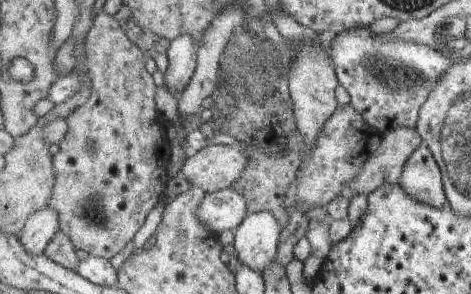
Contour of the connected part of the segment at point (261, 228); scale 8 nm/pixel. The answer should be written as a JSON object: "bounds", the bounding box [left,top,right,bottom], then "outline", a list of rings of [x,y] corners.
{"bounds":[233,210,280,275],"outline":[[[264,210],[248,215],[234,234],[233,245],[241,262],[264,275],[278,255],[280,231],[272,213]]]}

